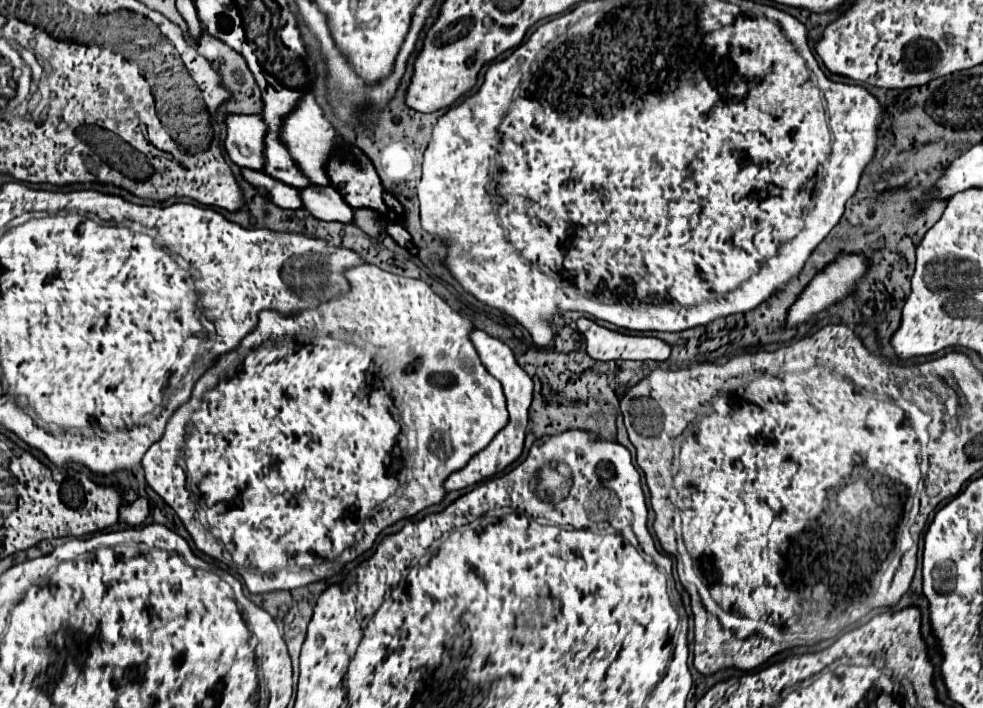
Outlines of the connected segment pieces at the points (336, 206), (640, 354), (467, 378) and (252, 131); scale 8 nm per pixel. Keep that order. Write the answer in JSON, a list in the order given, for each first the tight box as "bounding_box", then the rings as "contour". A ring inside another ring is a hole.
[{"bounding_box":[299,185,353,223],"contour":[[[307,185],[299,189],[301,201],[305,209],[323,221],[341,221],[351,223],[353,221],[353,209],[343,203],[343,197],[331,187],[319,187],[319,185]]]},{"bounding_box":[577,317,671,361],"contour":[[[581,317],[577,321],[577,327],[579,327],[579,333],[583,333],[585,337],[587,353],[597,361],[611,361],[611,359],[665,361],[671,353],[669,343],[657,337],[613,331],[587,317]]]},{"bounding_box":[143,263,509,593],"contour":[[[365,263],[353,267],[351,271],[347,271],[347,279],[351,283],[351,291],[329,303],[319,305],[317,309],[307,309],[291,317],[283,317],[275,311],[263,311],[263,315],[259,315],[259,327],[251,335],[247,335],[247,339],[243,339],[243,347],[237,347],[235,351],[231,351],[231,355],[221,355],[217,363],[201,375],[201,379],[195,383],[189,403],[181,405],[173,413],[163,437],[153,443],[143,457],[143,469],[149,487],[157,495],[161,495],[167,505],[175,509],[175,513],[191,533],[197,549],[213,559],[223,561],[223,549],[219,545],[221,541],[225,551],[231,553],[251,593],[303,587],[329,577],[329,565],[335,569],[340,566],[341,569],[362,553],[357,550],[357,544],[353,545],[357,531],[365,531],[367,539],[377,537],[377,533],[371,533],[371,519],[367,519],[367,513],[371,511],[371,507],[375,507],[375,503],[382,503],[378,507],[378,515],[385,518],[385,526],[393,525],[403,517],[413,517],[421,509],[439,503],[445,497],[443,479],[447,479],[447,475],[463,467],[467,459],[487,447],[495,433],[503,429],[509,421],[501,383],[491,377],[479,361],[479,355],[469,339],[469,331],[473,329],[473,325],[467,317],[453,311],[425,281],[393,275],[389,271],[379,269],[377,265]],[[405,464],[413,465],[411,481],[405,479]],[[385,513],[388,513],[390,520],[384,516]],[[203,523],[209,523],[211,531],[207,531]]]},{"bounding_box":[225,115,263,169],"contour":[[[235,115],[225,117],[227,137],[225,151],[229,159],[247,169],[263,169],[263,119],[259,115]]]}]

